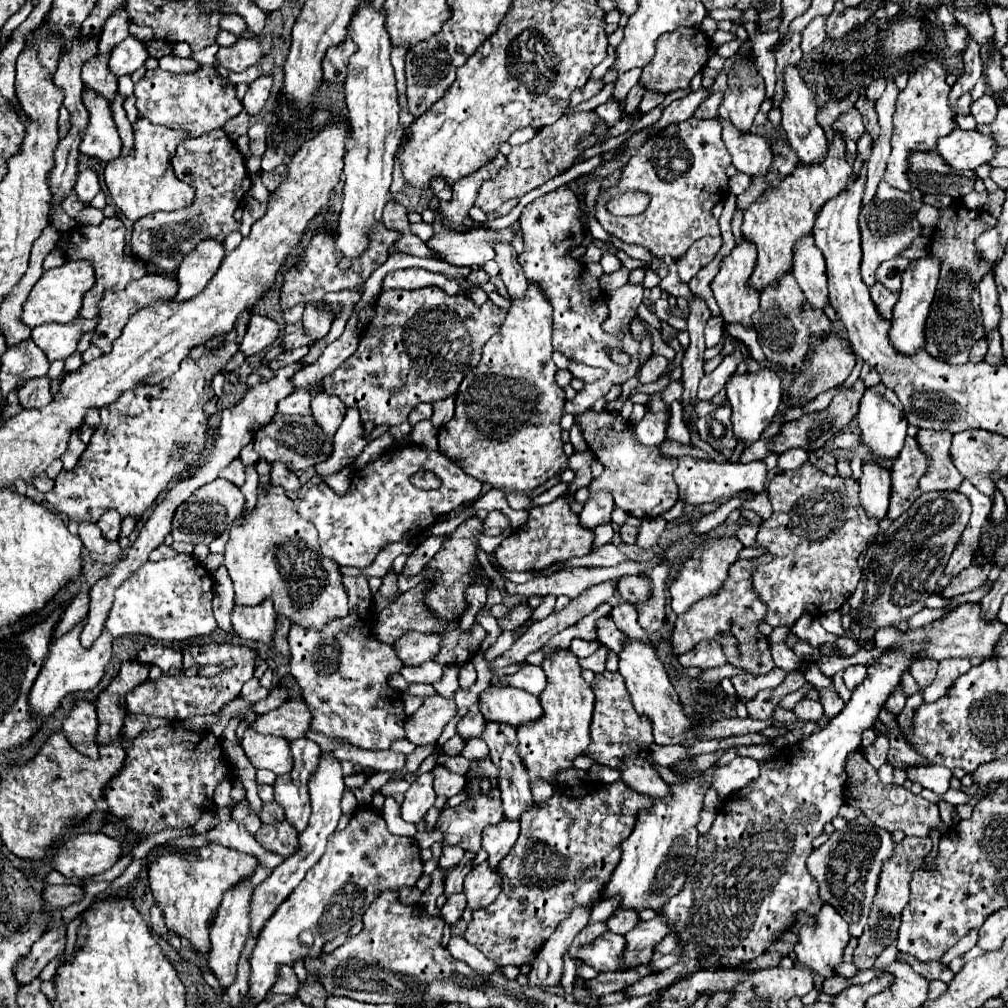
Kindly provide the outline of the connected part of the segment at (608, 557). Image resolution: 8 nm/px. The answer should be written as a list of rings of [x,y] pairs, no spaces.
[[[606,544],[600,550],[590,552],[588,556],[568,559],[563,569],[573,567],[612,567],[618,566],[622,562],[628,562],[626,554],[622,554],[614,544]]]

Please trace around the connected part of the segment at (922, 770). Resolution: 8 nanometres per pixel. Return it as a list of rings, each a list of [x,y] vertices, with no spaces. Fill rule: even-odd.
[[[912,766],[906,770],[906,774],[912,782],[920,782],[924,788],[930,788],[940,796],[950,788],[952,770],[944,766]]]

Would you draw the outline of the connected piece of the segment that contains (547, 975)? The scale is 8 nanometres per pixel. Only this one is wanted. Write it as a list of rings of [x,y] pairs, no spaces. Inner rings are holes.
[[[574,910],[566,922],[560,922],[554,934],[544,942],[536,960],[532,962],[532,970],[528,974],[528,984],[538,986],[542,990],[550,990],[560,984],[564,972],[564,952],[576,938],[576,934],[588,924],[590,910]]]

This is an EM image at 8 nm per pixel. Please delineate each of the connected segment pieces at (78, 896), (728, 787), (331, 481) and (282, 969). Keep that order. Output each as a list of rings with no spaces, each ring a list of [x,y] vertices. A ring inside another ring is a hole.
[[[64,884],[64,886],[46,886],[44,888],[44,910],[62,910],[74,902],[80,902],[84,896],[82,886]]]
[[[738,756],[734,758],[730,764],[722,766],[712,780],[712,786],[718,790],[720,796],[730,796],[734,792],[738,792],[742,786],[746,786],[748,782],[752,782],[754,778],[758,778],[760,774],[760,762],[748,756]]]
[[[353,466],[345,468],[336,474],[331,474],[324,478],[324,481],[335,491],[339,496],[342,496],[350,486],[352,474],[350,470],[355,470]]]
[[[278,966],[278,980],[276,984],[272,986],[270,994],[266,996],[266,1000],[270,1000],[272,996],[276,994],[288,994],[288,996],[296,996],[298,994],[298,978],[294,974],[294,968],[292,966]]]

